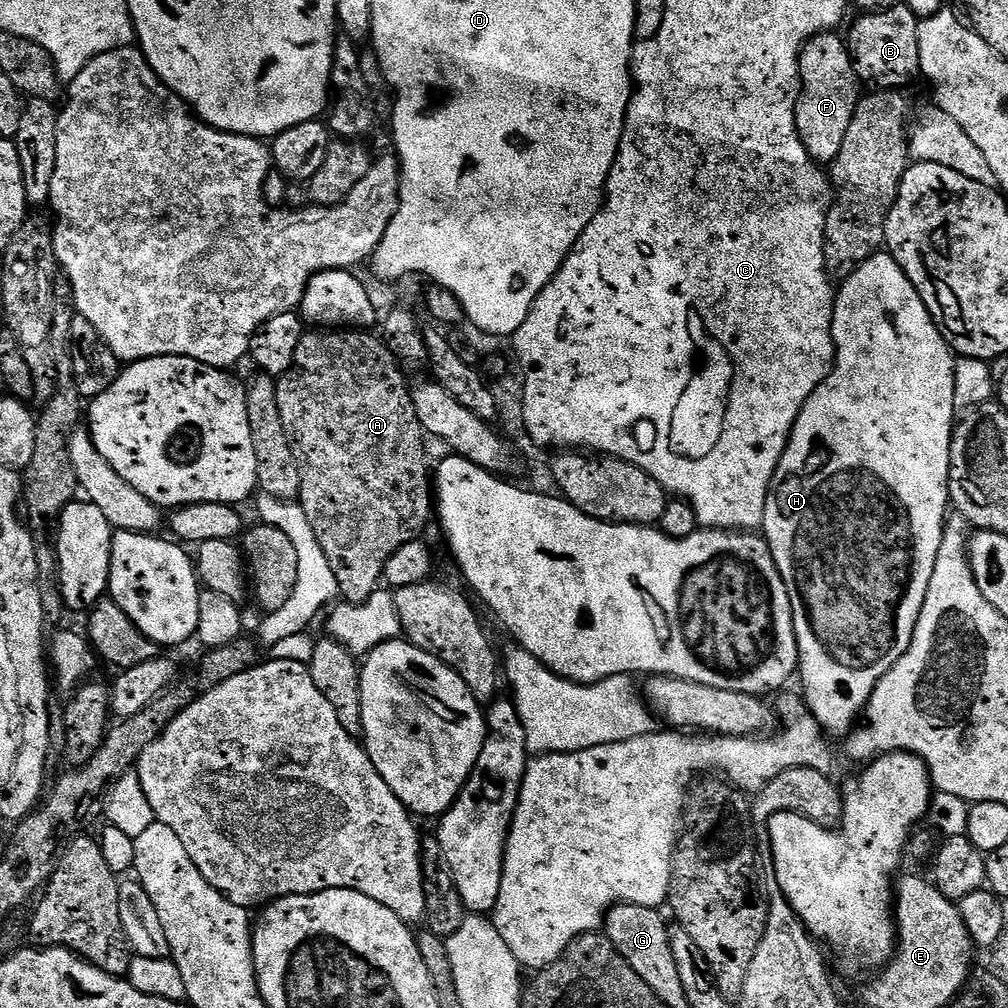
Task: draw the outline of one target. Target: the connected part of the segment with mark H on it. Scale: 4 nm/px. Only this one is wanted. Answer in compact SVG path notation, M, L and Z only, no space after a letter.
M884 250L877 252L865 264L861 264L856 272L839 285L832 310L832 341L836 347L836 358L832 361L832 368L818 386L818 390L814 390L814 394L806 398L794 422L792 433L788 436L786 450L774 470L774 478L768 487L762 535L768 542L768 549L790 598L797 652L800 655L798 681L800 680L801 686L804 687L802 699L825 733L832 735L833 732L834 735L843 737L853 731L857 723L856 715L859 712L861 715L867 709L868 700L878 682L894 667L898 658L906 654L916 629L918 614L922 610L922 602L926 602L930 574L934 574L938 546L942 546L946 517L950 512L948 471L952 430L958 419L954 394L957 357L937 330L936 323L930 318L918 290L914 290L898 262Z

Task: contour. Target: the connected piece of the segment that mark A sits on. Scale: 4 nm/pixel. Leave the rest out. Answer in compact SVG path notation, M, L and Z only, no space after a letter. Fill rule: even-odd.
M308 330L302 342L298 342L298 350L294 354L292 368L276 380L278 409L285 427L286 438L289 439L290 450L296 459L298 474L301 475L301 488L298 497L300 509L306 514L310 526L314 530L314 538L318 538L318 546L322 554L330 562L330 570L334 570L334 578L340 587L340 596L347 603L361 604L370 598L372 592L381 587L384 579L384 567L394 554L394 550L402 550L406 542L414 542L425 534L424 523L434 516L434 488L430 483L430 464L424 461L424 440L426 433L418 422L418 414L414 414L412 388L404 381L405 373L396 359L388 353L379 335L371 336L368 330Z

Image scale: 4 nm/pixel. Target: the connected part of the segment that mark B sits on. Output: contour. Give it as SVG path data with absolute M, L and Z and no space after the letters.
M897 2L892 8L864 12L846 32L848 53L861 85L876 90L904 90L915 76L921 75L918 50L920 20L908 9L907 3Z

